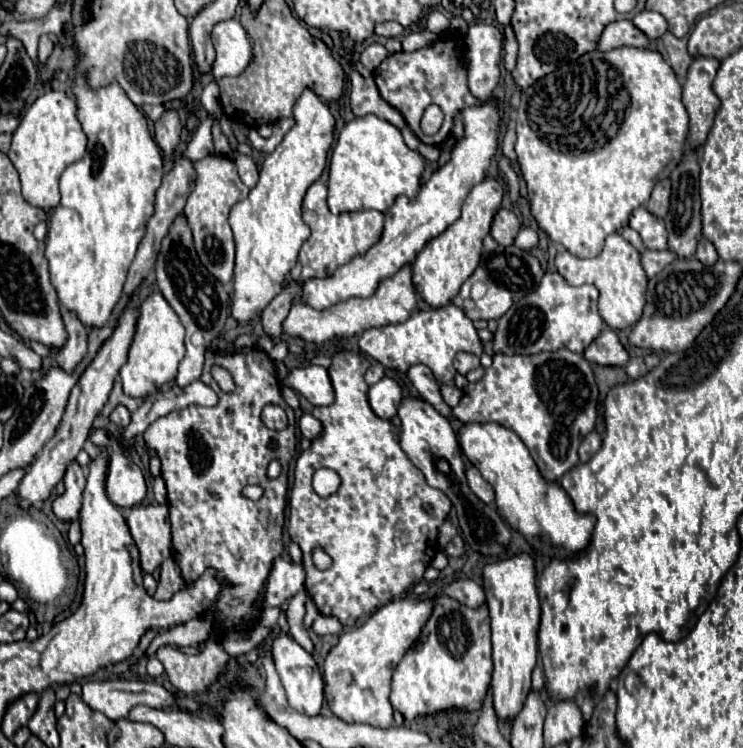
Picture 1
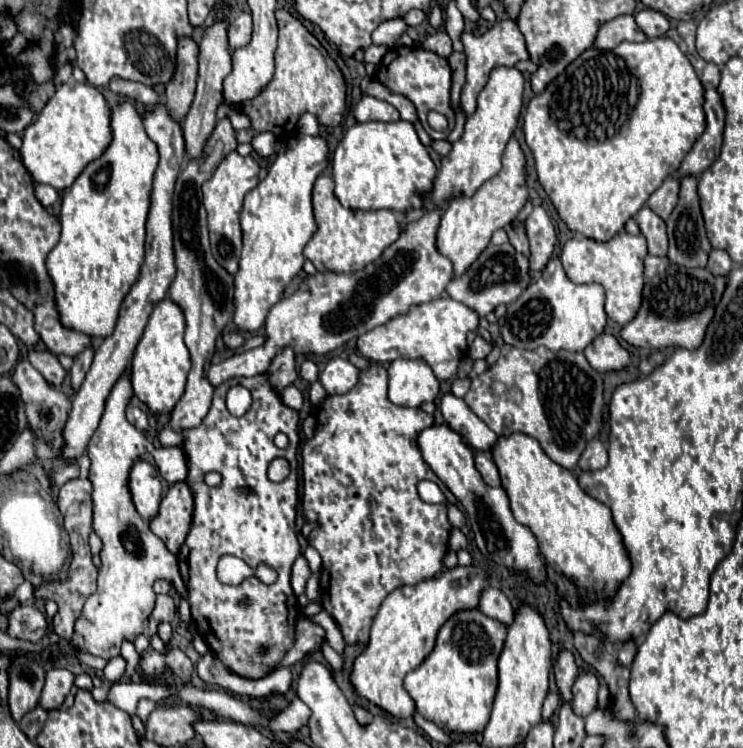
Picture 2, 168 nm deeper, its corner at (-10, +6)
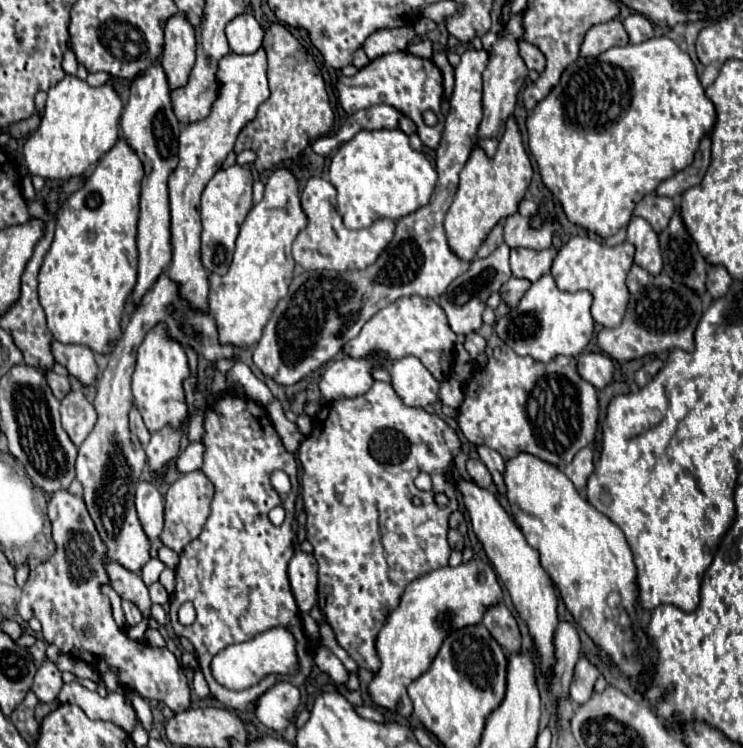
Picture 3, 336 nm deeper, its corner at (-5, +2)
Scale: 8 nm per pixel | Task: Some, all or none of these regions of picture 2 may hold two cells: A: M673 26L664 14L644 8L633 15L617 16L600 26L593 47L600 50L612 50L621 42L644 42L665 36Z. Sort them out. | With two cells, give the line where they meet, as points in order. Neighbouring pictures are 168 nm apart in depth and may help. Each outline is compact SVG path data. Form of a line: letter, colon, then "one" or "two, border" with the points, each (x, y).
A: two, border (633, 14), (633, 20), (637, 27), (647, 38)

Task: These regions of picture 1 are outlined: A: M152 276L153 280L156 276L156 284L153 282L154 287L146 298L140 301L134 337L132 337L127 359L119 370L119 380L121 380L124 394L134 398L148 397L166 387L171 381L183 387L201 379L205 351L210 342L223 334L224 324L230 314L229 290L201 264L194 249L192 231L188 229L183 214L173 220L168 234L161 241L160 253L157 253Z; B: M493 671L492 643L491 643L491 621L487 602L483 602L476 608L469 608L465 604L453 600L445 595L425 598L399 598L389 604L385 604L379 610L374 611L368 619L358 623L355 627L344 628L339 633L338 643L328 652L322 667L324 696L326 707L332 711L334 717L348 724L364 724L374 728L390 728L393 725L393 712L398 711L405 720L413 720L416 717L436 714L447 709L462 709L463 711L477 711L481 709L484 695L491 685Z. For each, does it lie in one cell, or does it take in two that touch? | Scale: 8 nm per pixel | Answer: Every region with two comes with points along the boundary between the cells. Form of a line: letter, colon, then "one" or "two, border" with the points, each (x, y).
A: two, border (153, 287), (159, 290), (184, 328), (184, 354), (179, 361), (175, 380)
B: two, border (433, 597), (431, 612), (421, 628), (419, 639), (391, 673), (388, 699), (394, 710)

